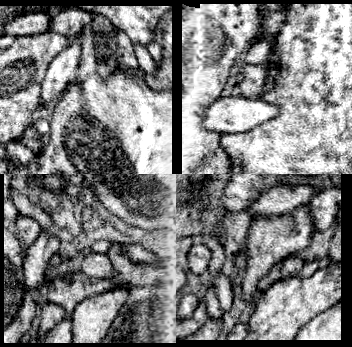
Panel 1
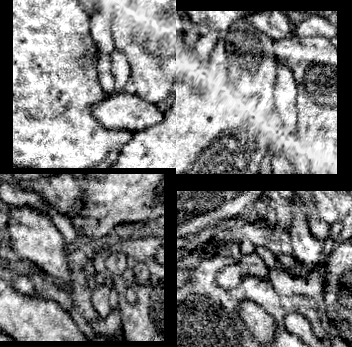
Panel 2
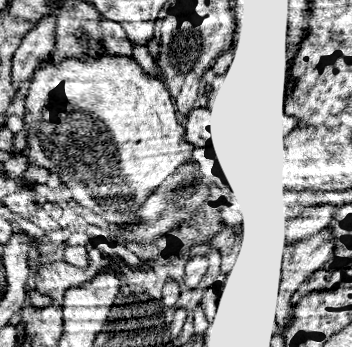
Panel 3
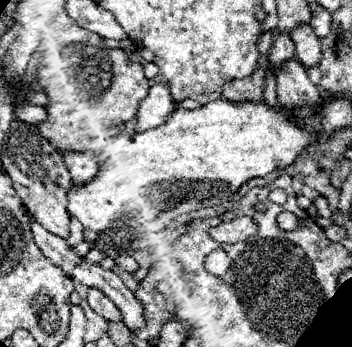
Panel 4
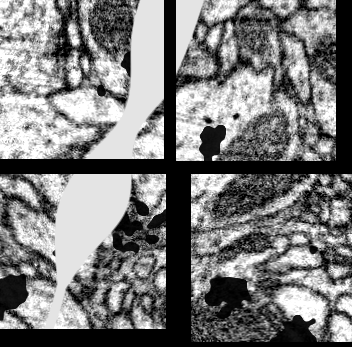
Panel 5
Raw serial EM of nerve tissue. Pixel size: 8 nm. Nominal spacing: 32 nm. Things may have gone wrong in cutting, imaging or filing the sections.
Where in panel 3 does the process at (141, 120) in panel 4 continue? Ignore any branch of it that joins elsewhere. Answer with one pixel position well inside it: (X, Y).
(200, 128)

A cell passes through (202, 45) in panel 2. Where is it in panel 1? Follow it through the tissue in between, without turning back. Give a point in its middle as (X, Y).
(147, 64)

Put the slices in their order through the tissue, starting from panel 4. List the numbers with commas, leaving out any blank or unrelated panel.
4, 2, 5, 1, 3

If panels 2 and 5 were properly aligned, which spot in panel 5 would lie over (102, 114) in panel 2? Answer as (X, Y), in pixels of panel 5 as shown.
(65, 104)

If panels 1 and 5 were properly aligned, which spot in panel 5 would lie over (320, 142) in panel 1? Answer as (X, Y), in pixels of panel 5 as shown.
(0, 124)

